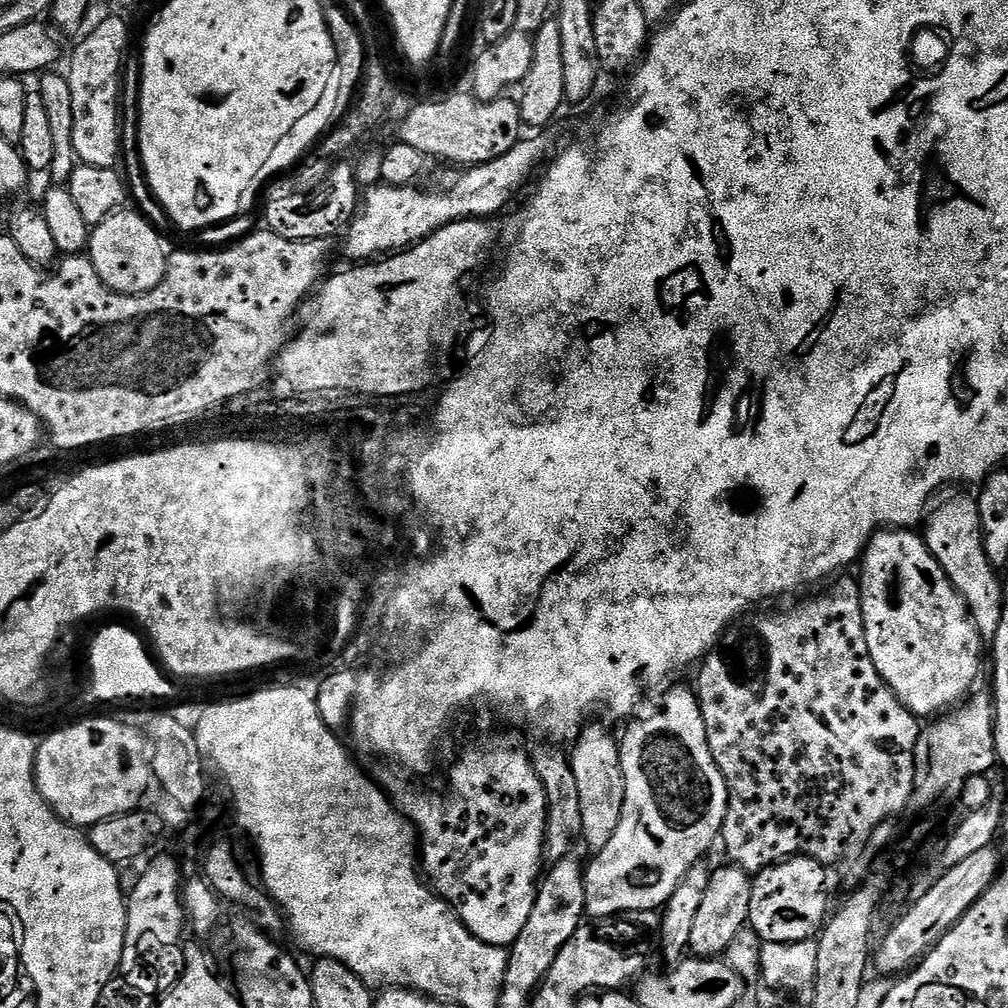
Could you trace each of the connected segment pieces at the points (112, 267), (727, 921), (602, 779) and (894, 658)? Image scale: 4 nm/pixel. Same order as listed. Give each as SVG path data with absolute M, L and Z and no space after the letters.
M128 211L113 212L91 229L86 255L106 287L124 296L137 296L160 285L168 269L170 252L164 249L163 238L146 217Z
M727 867L718 870L716 868L711 873L706 894L703 895L702 906L695 915L694 926L691 927L688 947L700 958L716 958L727 953L748 924L753 877L742 868Z
M591 724L576 737L576 749L571 749L570 761L581 799L582 840L592 850L599 850L606 846L606 842L610 842L610 838L614 838L614 830L618 830L618 818L622 818L624 801L624 779L620 769L620 745L617 737L612 737L602 725Z
M881 528L872 535L859 568L866 646L881 678L918 718L935 717L961 703L973 691L972 683L980 672L982 637L968 615L968 603L960 597L942 566L938 566L934 554L930 554L923 535L906 528Z

